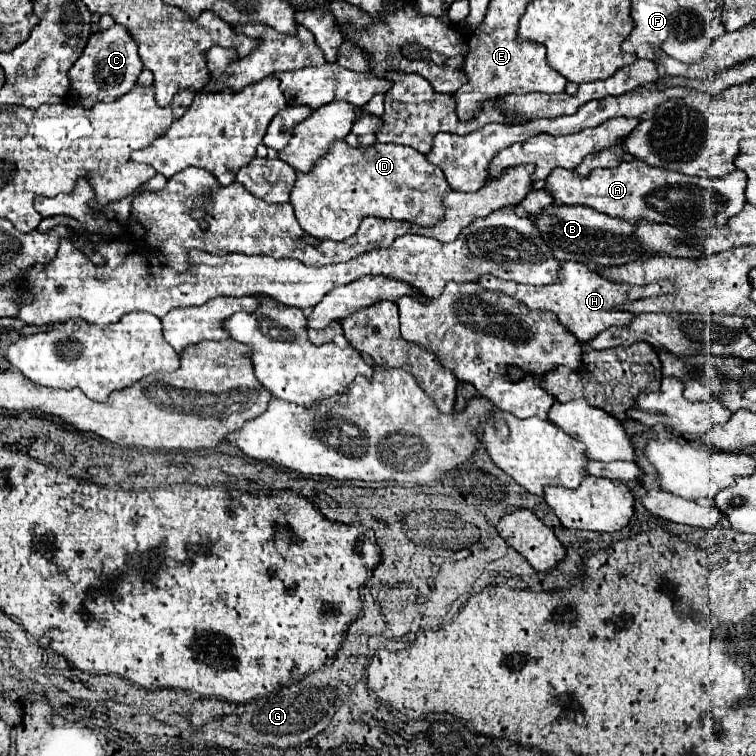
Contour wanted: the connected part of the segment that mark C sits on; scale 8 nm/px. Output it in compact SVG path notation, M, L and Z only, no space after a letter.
M114 24L112 28L104 32L94 32L86 44L86 50L78 58L78 62L70 68L70 90L68 94L78 94L82 102L68 102L72 106L90 108L98 102L114 102L116 98L128 94L144 66L138 66L138 46L130 38L128 30L120 24Z

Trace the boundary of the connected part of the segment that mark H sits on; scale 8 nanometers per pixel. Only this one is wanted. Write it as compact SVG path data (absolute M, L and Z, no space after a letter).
M562 262L562 278L560 278L560 282L556 282L552 286L526 286L526 284L518 284L518 282L498 280L496 276L490 276L490 274L482 276L478 284L486 290L498 290L502 294L508 294L508 296L524 302L532 310L554 312L558 322L566 330L570 330L570 334L574 334L580 344L590 342L592 338L596 338L600 332L604 332L610 326L624 326L624 328L630 326L630 320L634 318L634 314L618 310L616 306L628 304L628 302L634 302L640 298L674 292L674 282L660 280L650 286L632 286L632 284L622 284L622 282L610 282L610 280L602 278L598 272L592 272L584 264L578 264L578 262Z

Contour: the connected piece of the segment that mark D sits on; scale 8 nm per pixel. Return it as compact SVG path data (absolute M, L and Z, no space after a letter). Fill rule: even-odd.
M344 140L334 142L330 152L316 162L312 172L300 174L296 178L296 184L290 194L290 202L296 210L296 218L302 226L302 230L310 236L322 238L322 240L334 240L342 242L350 238L362 218L376 216L376 218L390 218L390 220L408 220L418 226L434 226L442 220L442 198L452 188L448 186L442 170L430 162L426 162L426 156L410 146L398 146L398 144L374 144L368 148L350 148Z

